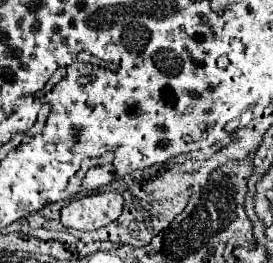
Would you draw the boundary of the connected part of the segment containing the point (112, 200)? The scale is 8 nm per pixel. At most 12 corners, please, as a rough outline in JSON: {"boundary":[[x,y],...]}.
{"boundary":[[88,195],[62,207],[66,229],[94,231],[120,217],[122,195]]}

